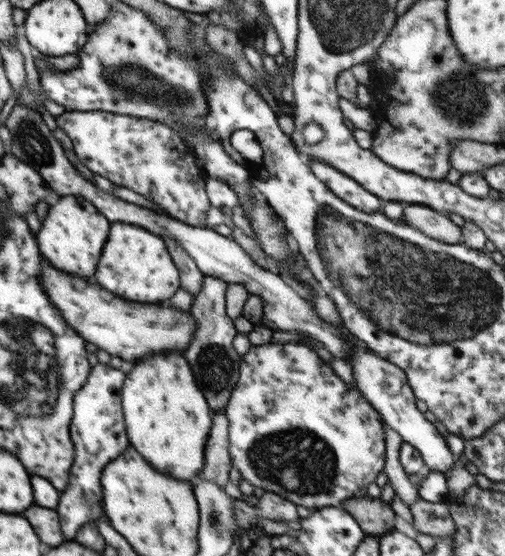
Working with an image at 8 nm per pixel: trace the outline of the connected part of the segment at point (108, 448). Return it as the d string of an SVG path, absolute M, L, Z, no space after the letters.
M99 362L91 368L82 388L75 392L73 417L69 426L75 446L75 457L70 469L68 486L61 492L62 506L58 504L56 508L56 512L60 514L60 528L66 540L72 540L81 526L96 522L102 516L102 486L100 486L102 471L130 445L121 403L125 378L126 369L117 369Z

